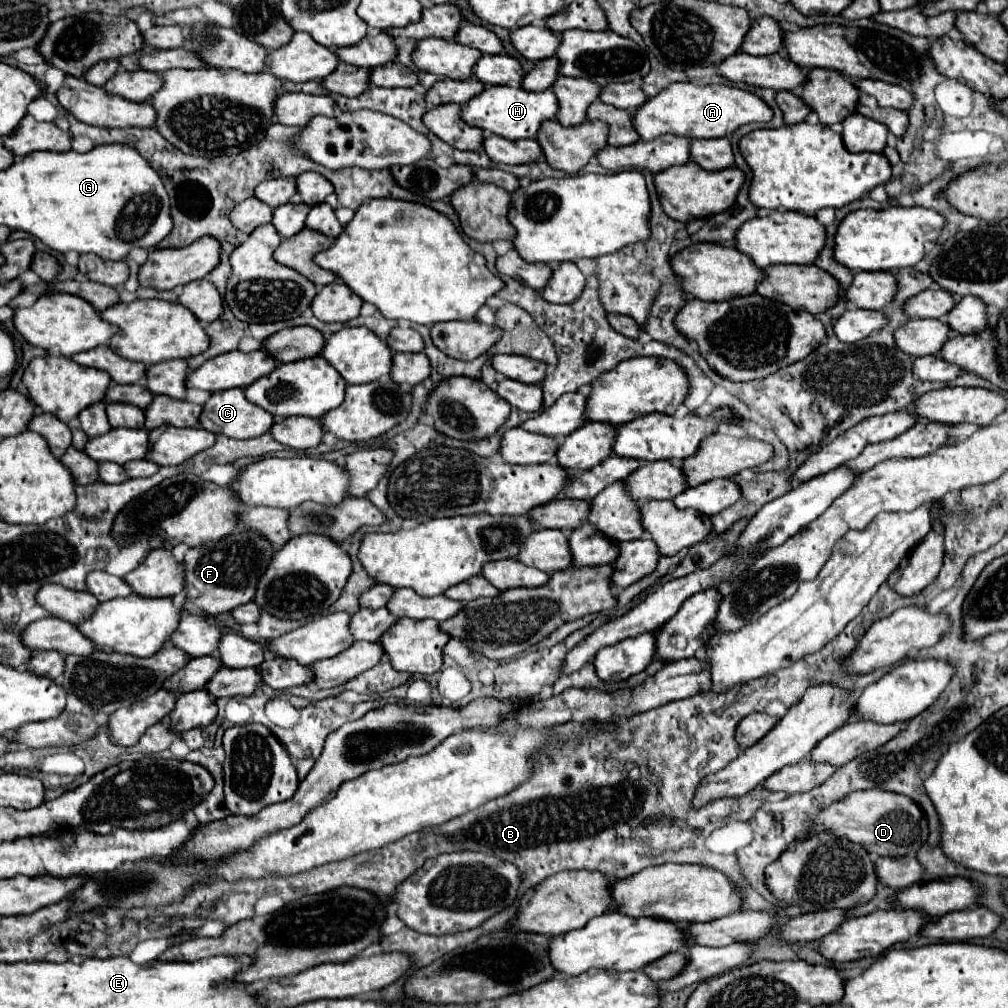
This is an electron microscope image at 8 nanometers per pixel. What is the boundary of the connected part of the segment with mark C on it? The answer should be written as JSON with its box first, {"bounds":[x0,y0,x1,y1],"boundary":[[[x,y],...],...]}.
{"bounds":[200,388,274,438],"boundary":[[[232,388],[214,392],[204,404],[200,426],[230,438],[256,438],[272,430],[274,416],[244,398],[244,390]]]}

